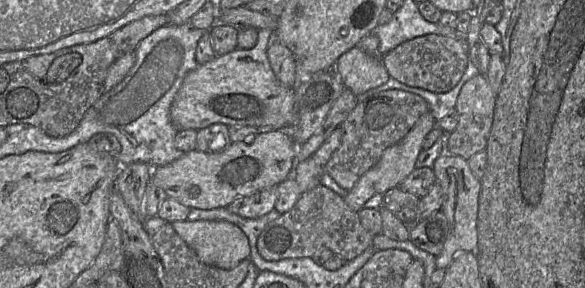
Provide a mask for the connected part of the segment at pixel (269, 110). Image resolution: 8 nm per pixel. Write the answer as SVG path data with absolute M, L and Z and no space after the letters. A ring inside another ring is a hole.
M259 29L256 45L250 49L235 49L223 55L216 55L209 62L198 65L184 78L170 108L171 120L178 131L200 130L216 123L253 126L260 130L281 130L292 128L298 120L295 90L283 85L275 76L270 65L267 49L274 39L274 31Z

